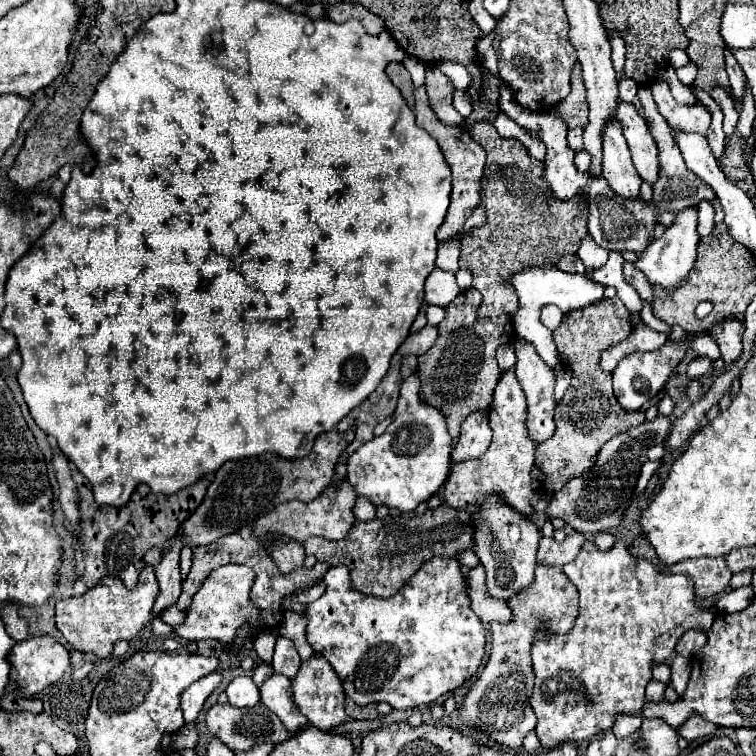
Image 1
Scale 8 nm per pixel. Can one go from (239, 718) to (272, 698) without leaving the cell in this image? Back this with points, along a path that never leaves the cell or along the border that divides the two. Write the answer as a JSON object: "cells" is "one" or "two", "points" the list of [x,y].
{"cells":"two","points":[[260,704],[264,705],[264,708],[267,708],[271,713],[277,715],[285,729],[292,734]]}

